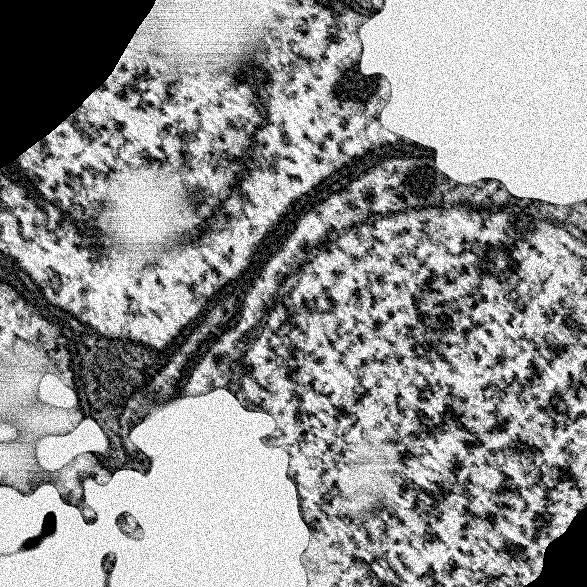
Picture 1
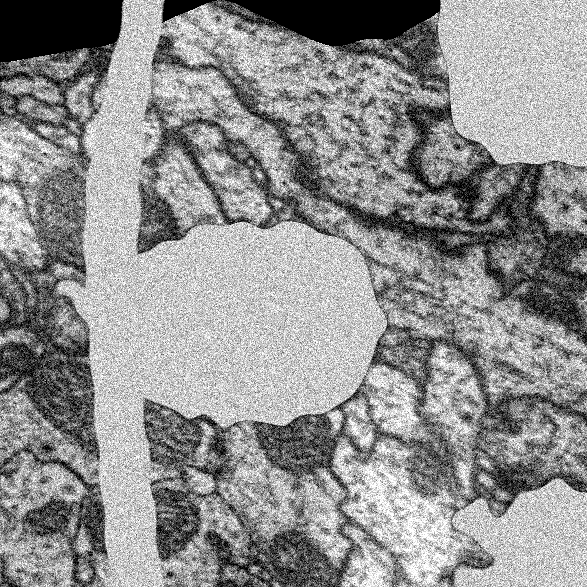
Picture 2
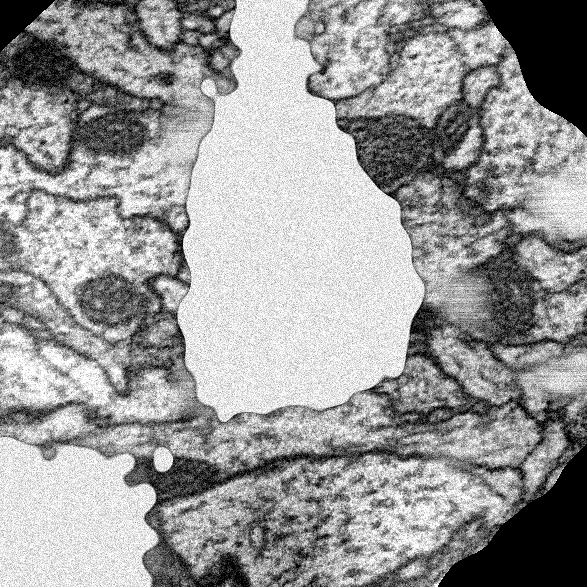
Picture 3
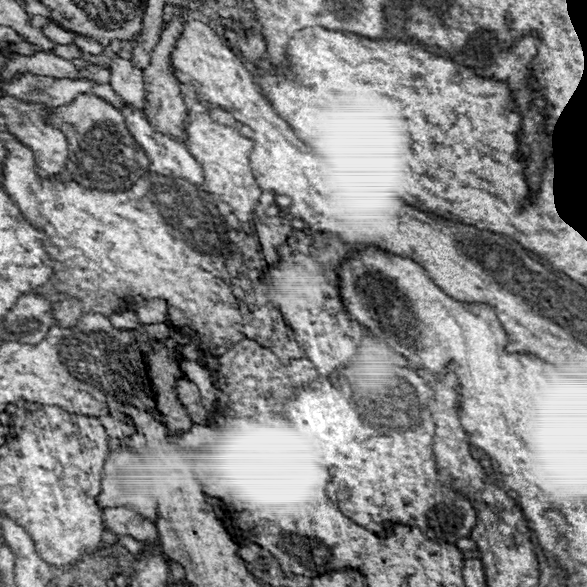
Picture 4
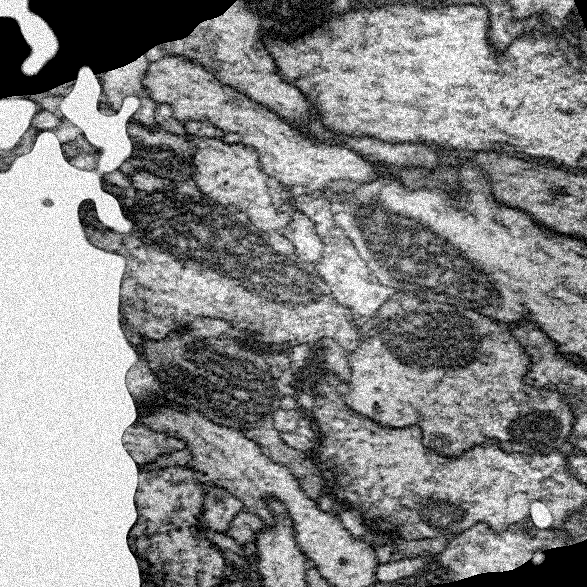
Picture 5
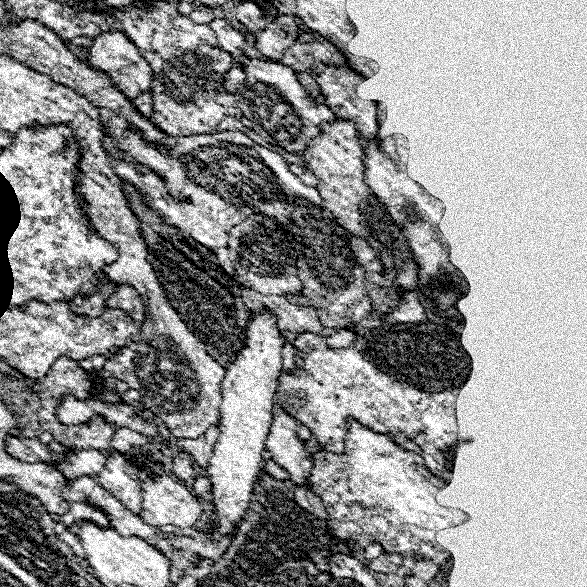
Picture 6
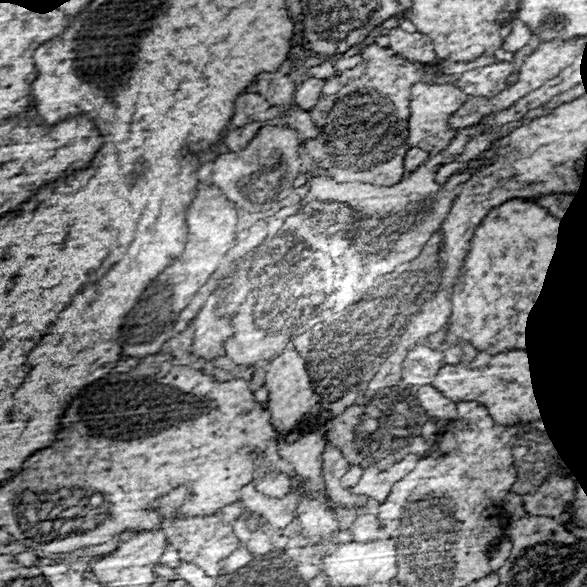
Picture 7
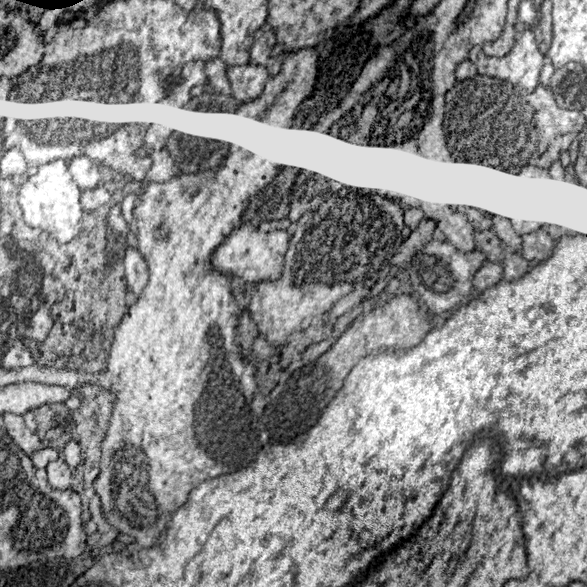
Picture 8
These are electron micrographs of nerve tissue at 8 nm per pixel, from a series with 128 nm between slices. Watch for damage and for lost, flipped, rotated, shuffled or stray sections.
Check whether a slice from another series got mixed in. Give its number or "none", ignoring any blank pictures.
1

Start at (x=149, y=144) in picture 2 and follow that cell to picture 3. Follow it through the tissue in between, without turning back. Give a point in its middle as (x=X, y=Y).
(x=534, y=401)

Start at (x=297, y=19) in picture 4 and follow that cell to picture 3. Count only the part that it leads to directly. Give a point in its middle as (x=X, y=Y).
(x=417, y=567)

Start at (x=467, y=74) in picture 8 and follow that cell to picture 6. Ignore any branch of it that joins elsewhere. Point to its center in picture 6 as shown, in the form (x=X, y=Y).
(x=145, y=103)

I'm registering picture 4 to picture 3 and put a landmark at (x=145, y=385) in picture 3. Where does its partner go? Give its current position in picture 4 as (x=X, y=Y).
(x=427, y=328)

